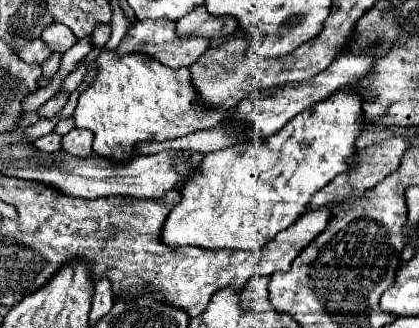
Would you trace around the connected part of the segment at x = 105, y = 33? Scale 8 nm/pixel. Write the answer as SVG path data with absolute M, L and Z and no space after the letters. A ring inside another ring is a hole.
M99 26L99 28L95 28L93 34L91 34L91 40L93 40L95 48L103 48L105 42L109 40L109 34L111 34L111 26Z

